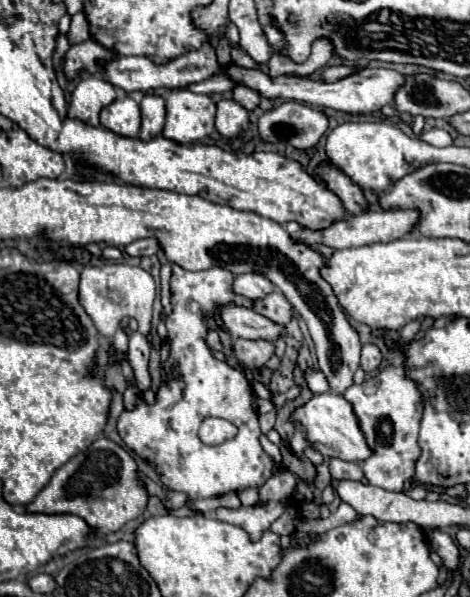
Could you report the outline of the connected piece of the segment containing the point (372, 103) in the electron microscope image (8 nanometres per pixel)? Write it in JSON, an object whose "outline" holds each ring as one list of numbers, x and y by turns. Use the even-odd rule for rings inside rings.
{"outline":[[236,65,228,67,228,73,234,81,256,89,262,97,268,99,294,99,294,101,304,101,314,107,330,107,336,111,344,113,376,113,380,107,392,103,396,89,404,83,404,75,392,69,358,69,356,73,334,81,334,83,324,83,324,81,314,81,314,79,302,79,302,77,290,77,282,75,272,79,270,75,264,75,260,71,248,71,248,69,238,69]]}

